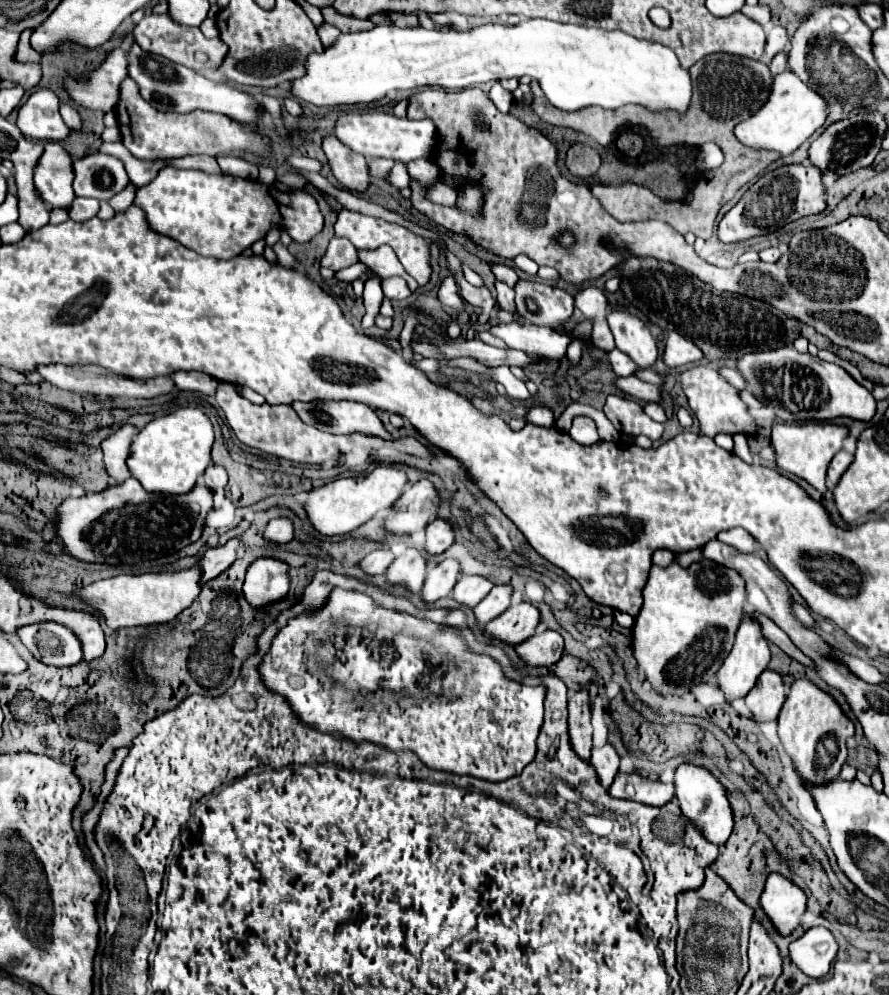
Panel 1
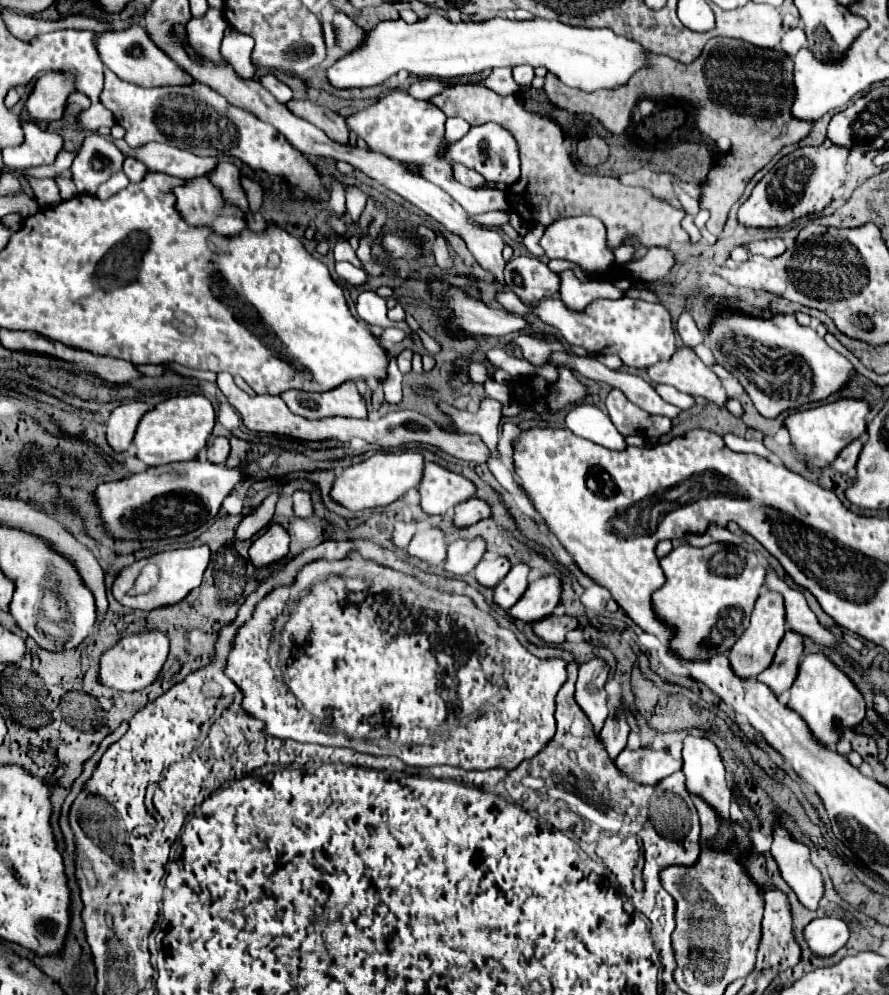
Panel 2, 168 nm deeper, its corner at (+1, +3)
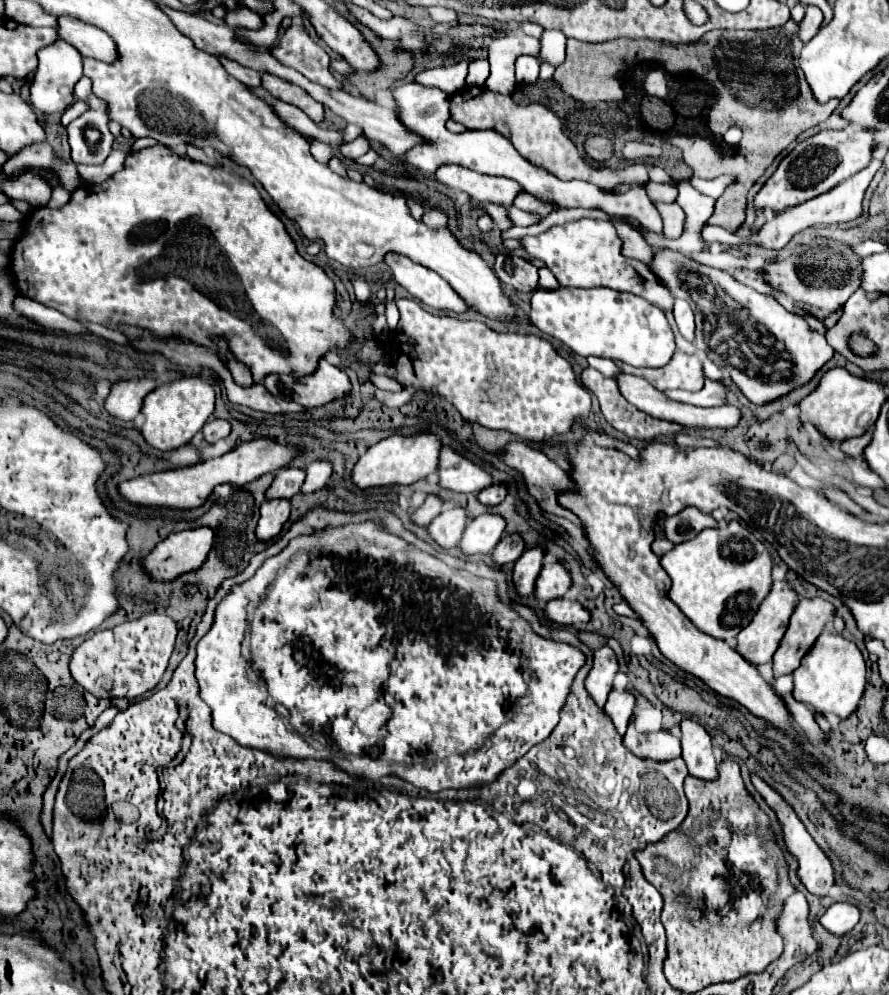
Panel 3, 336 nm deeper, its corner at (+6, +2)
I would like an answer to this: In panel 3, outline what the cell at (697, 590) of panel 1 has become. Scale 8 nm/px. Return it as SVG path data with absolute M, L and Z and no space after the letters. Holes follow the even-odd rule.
M736 520L726 528L706 528L696 538L676 544L660 558L660 564L672 582L668 598L700 632L718 640L738 636L756 614L772 584L772 558L766 546Z

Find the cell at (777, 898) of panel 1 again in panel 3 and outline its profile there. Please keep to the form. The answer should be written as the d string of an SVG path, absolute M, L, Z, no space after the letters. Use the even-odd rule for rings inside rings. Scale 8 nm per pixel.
M752 776L752 784L754 784L754 788L760 792L760 796L766 800L766 804L776 812L776 816L778 816L778 822L780 822L780 826L782 826L782 838L784 838L784 844L786 844L786 848L788 848L788 852L796 858L796 862L798 862L798 870L796 870L796 874L798 874L798 880L804 884L804 888L810 892L810 894L814 894L814 896L826 896L826 892L832 888L832 884L834 884L834 872L832 872L832 864L830 864L830 860L824 856L824 852L818 848L818 844L812 840L812 836L806 832L806 828L804 828L804 824L798 820L798 816L794 814L794 810L782 800L782 796L778 794L778 792L774 792L764 780L760 780L758 776Z

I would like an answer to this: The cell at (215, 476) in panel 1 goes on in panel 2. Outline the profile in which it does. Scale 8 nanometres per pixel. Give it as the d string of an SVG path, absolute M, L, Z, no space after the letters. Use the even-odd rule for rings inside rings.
M217 437L207 451L207 459L211 463L225 463L229 455L229 437Z

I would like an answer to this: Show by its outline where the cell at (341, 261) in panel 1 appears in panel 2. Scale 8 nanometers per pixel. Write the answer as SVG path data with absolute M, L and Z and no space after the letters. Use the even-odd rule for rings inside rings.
M333 179L333 183L331 183L331 201L329 201L329 207L337 215L343 215L347 211L345 209L345 189L343 189L343 183L339 179Z

